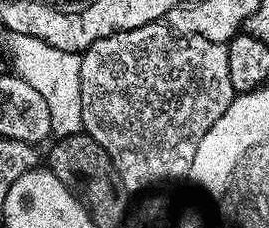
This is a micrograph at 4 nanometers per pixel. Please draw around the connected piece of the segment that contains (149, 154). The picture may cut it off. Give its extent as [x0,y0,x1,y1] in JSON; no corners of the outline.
[79,20,236,192]

